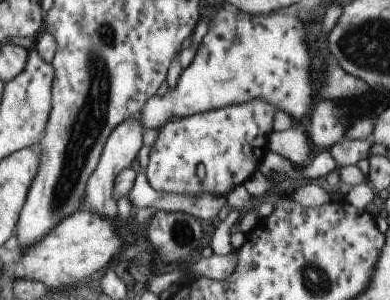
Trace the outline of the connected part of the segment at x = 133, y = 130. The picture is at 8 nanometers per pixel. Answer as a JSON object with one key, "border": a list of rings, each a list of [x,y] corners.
{"border":[[[138,117],[128,119],[110,135],[97,171],[94,171],[94,174],[90,177],[83,208],[92,211],[92,213],[98,213],[98,215],[102,215],[106,219],[118,217],[118,199],[114,199],[114,183],[116,183],[116,179],[118,179],[122,171],[132,167],[132,163],[136,161],[136,157],[138,157],[138,153],[140,153],[140,149],[144,145],[142,141],[144,141],[144,125],[140,123]]]}

